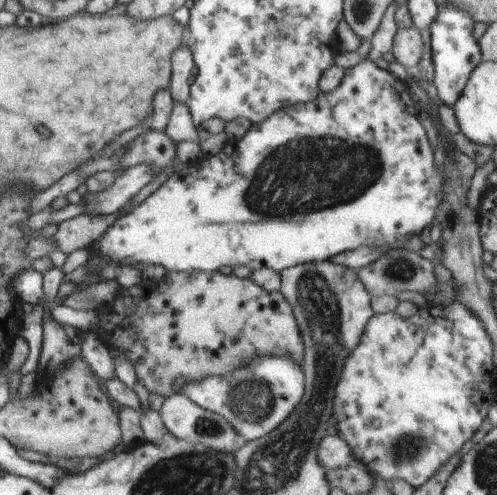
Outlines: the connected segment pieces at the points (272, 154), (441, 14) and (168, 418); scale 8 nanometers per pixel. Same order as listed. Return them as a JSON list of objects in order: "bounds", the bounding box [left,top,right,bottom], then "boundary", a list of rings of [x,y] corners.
[{"bounds":[87,59,447,278],"boundary":[[[363,59],[353,67],[346,69],[343,82],[333,92],[322,92],[319,100],[309,104],[297,104],[293,108],[282,108],[261,124],[252,124],[249,130],[235,143],[227,143],[226,147],[215,156],[207,156],[199,163],[182,166],[173,171],[172,176],[154,194],[151,194],[141,205],[130,213],[120,217],[107,233],[98,241],[95,256],[88,260],[87,270],[91,276],[104,271],[107,278],[112,278],[109,271],[113,264],[117,268],[133,267],[133,264],[151,264],[165,266],[168,273],[172,271],[217,272],[223,266],[247,266],[251,271],[269,268],[281,273],[289,268],[308,263],[319,263],[358,247],[393,247],[405,243],[408,239],[421,233],[435,218],[435,210],[441,204],[443,184],[447,180],[447,172],[433,164],[433,150],[427,139],[423,126],[417,121],[419,108],[411,100],[404,81],[393,77],[385,69],[377,68],[371,60]]]},{"bounds":[429,4,481,109],"boundary":[[[443,4],[436,8],[435,20],[429,26],[431,60],[434,70],[430,88],[436,101],[451,109],[457,102],[471,70],[481,61],[477,40],[471,34],[473,24],[473,20],[469,18],[465,10],[459,10],[453,4]]]},{"bounds":[159,392,246,454],"boundary":[[[179,392],[176,395],[165,398],[159,412],[165,427],[179,439],[184,439],[191,443],[202,443],[208,448],[233,454],[237,452],[241,445],[246,443],[223,416],[205,411],[187,396],[179,394]]]}]

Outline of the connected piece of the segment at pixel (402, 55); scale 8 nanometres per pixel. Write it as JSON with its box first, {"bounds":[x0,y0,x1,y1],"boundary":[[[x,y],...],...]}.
{"bounds":[391,27,423,71],"boundary":[[[415,27],[396,29],[391,54],[401,66],[411,71],[411,66],[419,62],[421,50],[423,50],[423,44],[421,44],[419,32],[415,30]]]}

